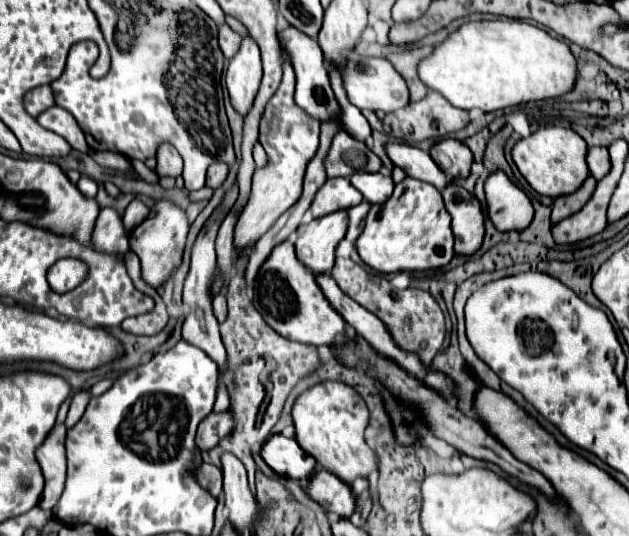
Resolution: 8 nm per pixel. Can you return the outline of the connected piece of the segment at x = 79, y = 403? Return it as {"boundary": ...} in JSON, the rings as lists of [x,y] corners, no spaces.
{"boundary":[[[85,390],[79,392],[79,394],[75,394],[75,398],[73,398],[71,406],[69,406],[67,420],[65,420],[65,426],[67,426],[67,428],[73,428],[73,426],[81,420],[81,416],[83,416],[83,412],[85,412],[85,408],[87,408],[87,402],[89,402],[89,394],[87,394]]]}

